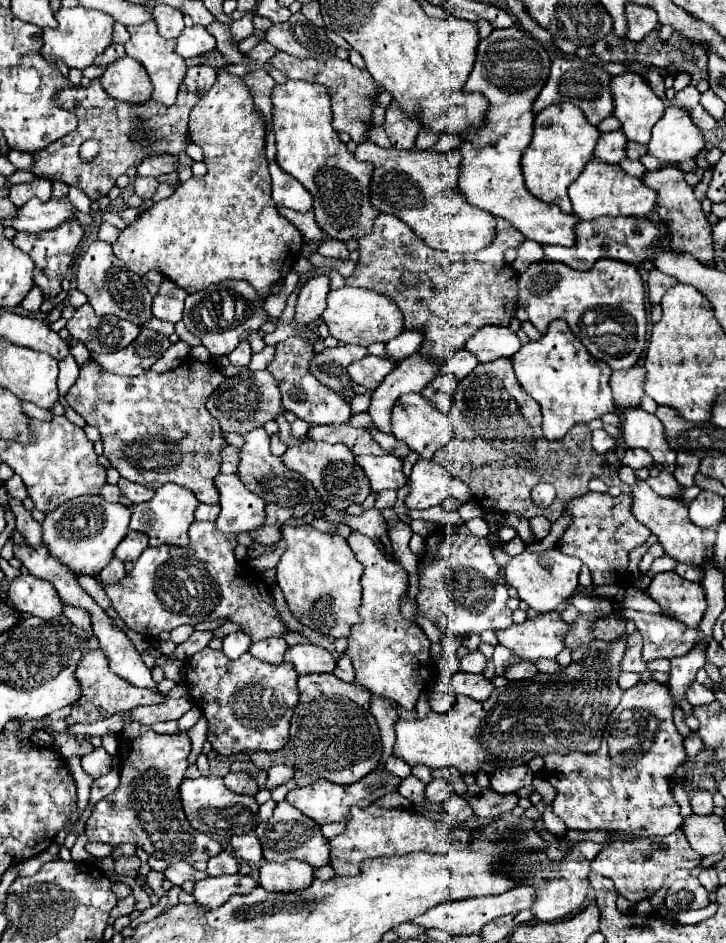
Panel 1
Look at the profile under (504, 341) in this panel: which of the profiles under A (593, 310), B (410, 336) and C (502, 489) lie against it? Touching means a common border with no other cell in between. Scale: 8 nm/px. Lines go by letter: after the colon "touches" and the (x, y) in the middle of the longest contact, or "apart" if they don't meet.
A: apart
B: apart
C: touches (495, 359)

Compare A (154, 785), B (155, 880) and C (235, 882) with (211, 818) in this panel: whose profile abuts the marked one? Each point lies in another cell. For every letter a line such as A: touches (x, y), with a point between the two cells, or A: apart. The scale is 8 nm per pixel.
A: touches (189, 822)
B: apart
C: apart

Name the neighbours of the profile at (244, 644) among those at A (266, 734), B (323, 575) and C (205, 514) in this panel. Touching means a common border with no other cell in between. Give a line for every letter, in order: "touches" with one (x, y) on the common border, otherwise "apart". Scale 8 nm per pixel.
A: touches (232, 658)
B: apart
C: apart

